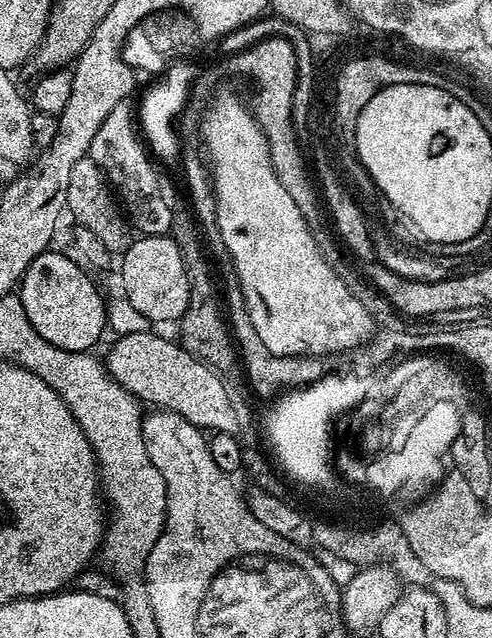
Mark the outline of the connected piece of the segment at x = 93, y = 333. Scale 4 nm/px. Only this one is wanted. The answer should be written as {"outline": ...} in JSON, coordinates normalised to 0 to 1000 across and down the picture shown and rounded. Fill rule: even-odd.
{"outline":[[[110,395],[83,397],[53,422],[41,442],[49,487],[65,513],[73,513],[98,538],[114,538],[114,544],[130,544],[130,550],[173,553],[193,545],[189,541],[215,516],[215,478],[189,437],[165,422],[169,417],[157,408],[150,411]]]}

